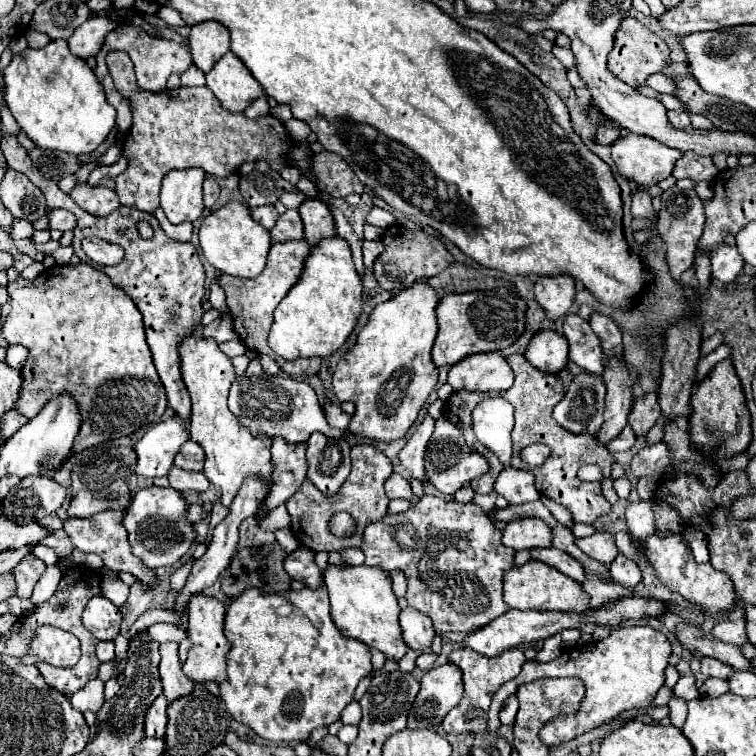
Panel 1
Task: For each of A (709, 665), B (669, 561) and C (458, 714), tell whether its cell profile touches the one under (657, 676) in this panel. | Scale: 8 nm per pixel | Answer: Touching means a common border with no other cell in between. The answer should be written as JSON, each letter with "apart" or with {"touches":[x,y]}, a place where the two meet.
{"A":"apart","B":"apart","C":{"touches":[497,691]}}

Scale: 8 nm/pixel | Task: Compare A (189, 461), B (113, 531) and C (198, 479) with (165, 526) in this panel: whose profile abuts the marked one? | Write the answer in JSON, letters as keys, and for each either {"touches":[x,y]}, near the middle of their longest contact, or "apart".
{"A":"apart","B":{"touches":[130,542]},"C":{"touches":[175,488]}}

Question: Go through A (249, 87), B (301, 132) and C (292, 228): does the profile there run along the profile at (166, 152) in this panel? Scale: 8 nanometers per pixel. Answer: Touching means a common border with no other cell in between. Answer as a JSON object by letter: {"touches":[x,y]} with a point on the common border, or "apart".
{"A":{"touches":[220,102]},"B":{"touches":[287,133]},"C":"apart"}

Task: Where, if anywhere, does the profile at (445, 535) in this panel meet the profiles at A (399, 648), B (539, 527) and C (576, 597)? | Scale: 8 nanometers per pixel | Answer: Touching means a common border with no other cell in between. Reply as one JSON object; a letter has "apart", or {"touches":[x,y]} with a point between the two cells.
{"A":{"touches":[376,566]},"B":{"touches":[504,544]},"C":{"touches":[502,587]}}

